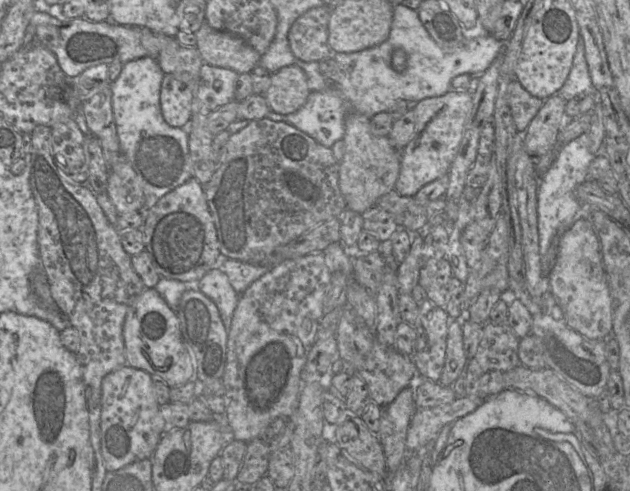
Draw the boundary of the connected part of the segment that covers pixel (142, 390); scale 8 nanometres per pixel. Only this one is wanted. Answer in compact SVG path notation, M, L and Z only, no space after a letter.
M124 365L107 374L101 385L100 440L107 471L121 469L136 461L151 458L163 436L163 418L154 389L154 379L145 371Z

